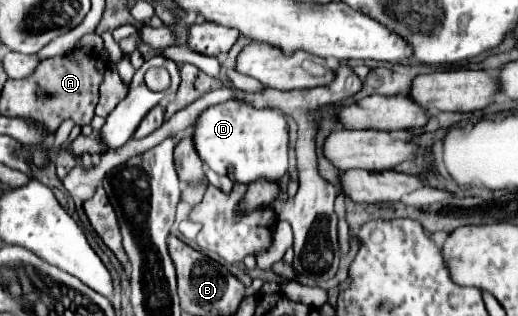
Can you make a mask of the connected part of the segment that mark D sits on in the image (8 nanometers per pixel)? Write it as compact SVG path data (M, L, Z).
M237 101L213 105L193 123L191 139L199 159L235 183L249 185L257 179L275 183L289 167L289 119L277 109L253 109Z

